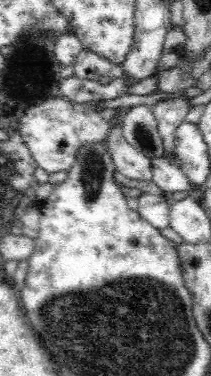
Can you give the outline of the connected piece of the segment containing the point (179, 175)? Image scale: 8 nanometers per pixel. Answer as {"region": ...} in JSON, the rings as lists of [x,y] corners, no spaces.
{"region":[[[164,157],[151,159],[152,180],[165,193],[190,190],[189,178],[177,163],[172,163]]]}

